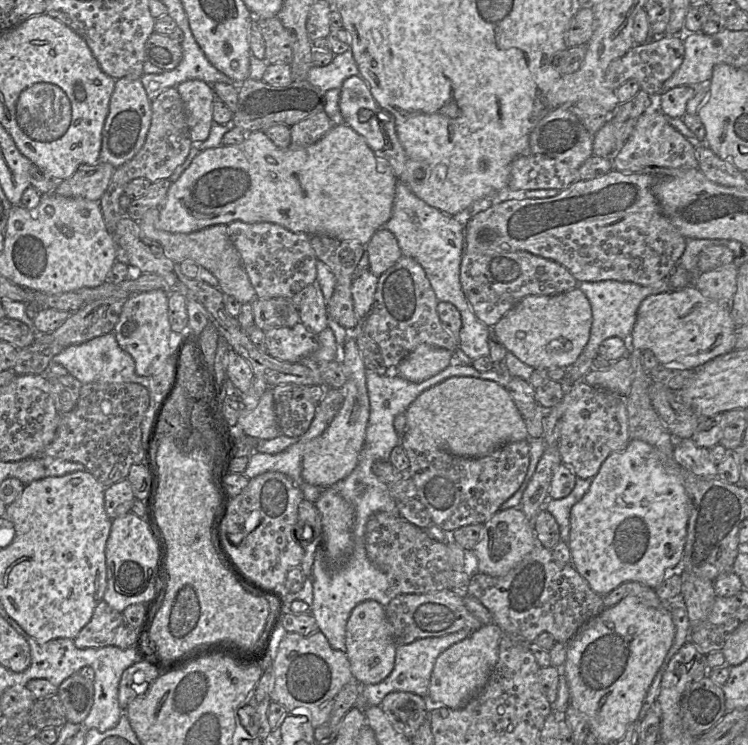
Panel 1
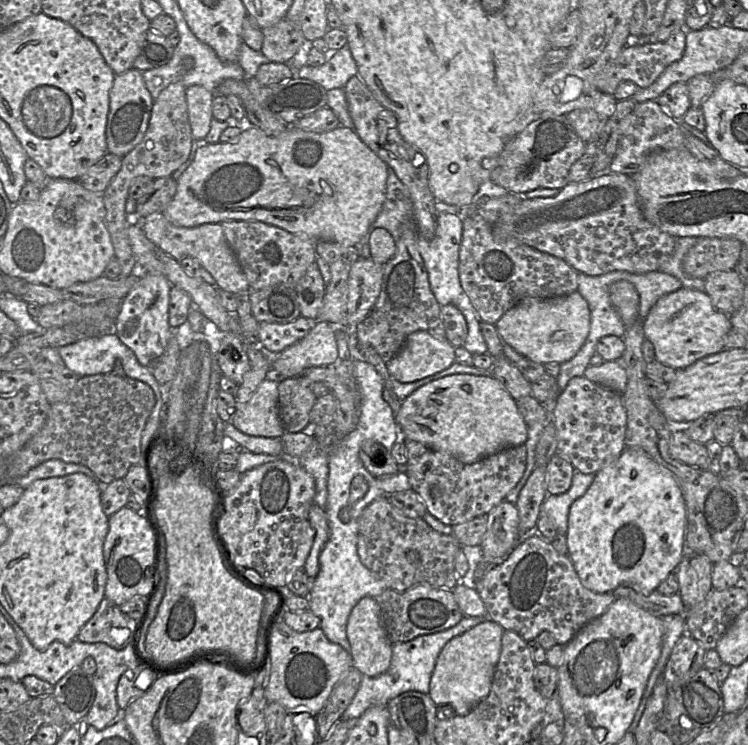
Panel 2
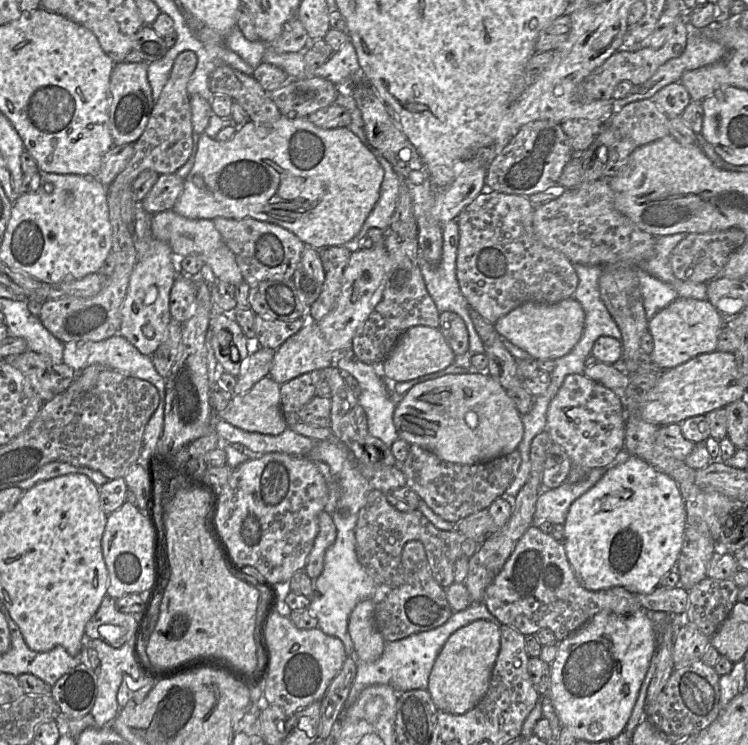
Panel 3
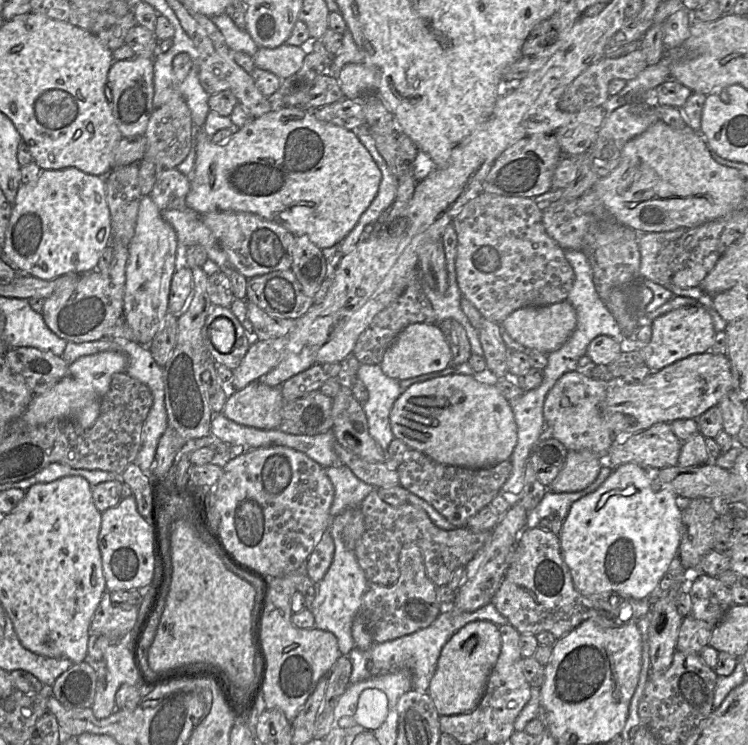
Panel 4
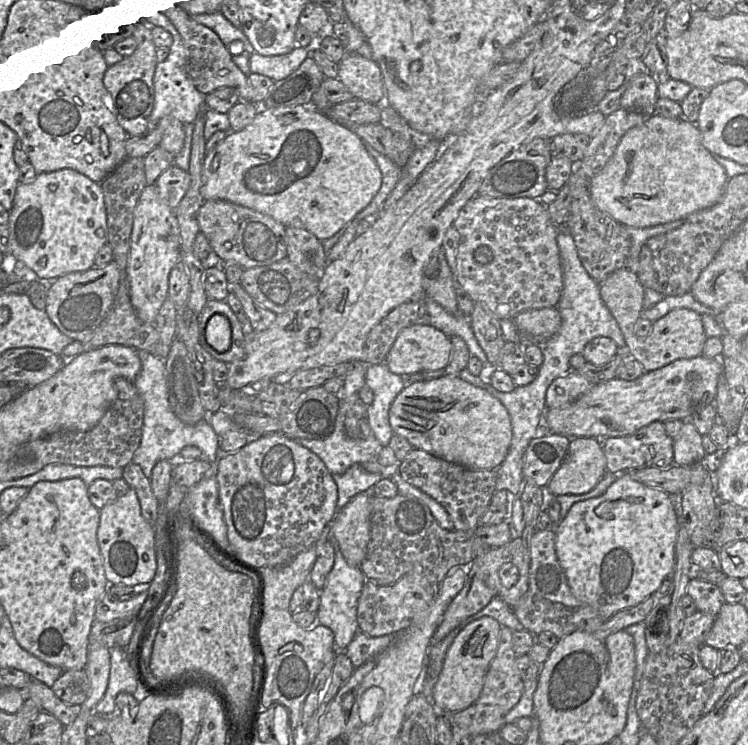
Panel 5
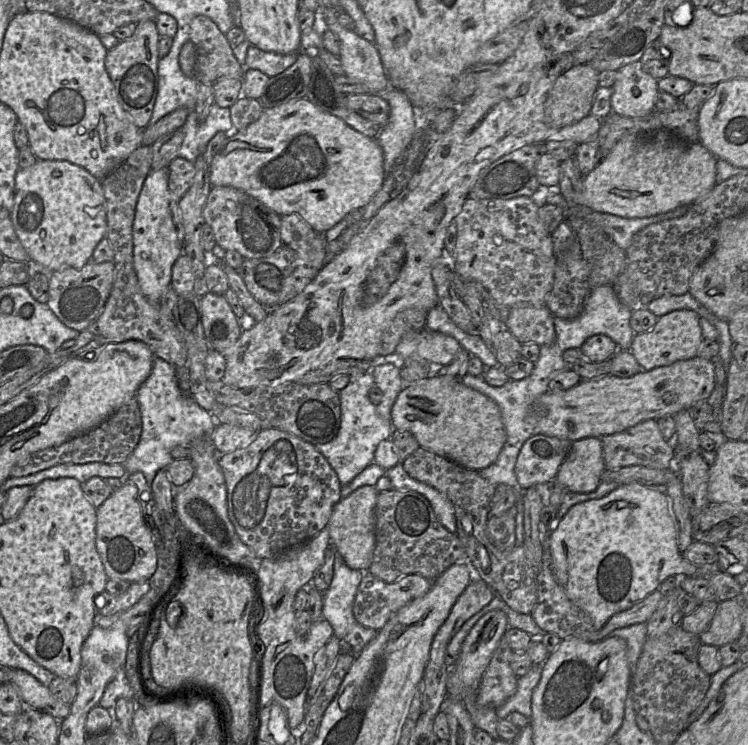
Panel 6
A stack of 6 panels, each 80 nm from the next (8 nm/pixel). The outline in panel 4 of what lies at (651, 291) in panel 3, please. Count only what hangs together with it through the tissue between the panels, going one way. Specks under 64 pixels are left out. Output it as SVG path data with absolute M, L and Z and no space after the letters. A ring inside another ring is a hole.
M643 278L642 283L653 293L652 300L645 308L646 315L644 322L648 322L649 324L657 317L671 310L684 306L699 305L695 299L674 295L670 290L649 279Z

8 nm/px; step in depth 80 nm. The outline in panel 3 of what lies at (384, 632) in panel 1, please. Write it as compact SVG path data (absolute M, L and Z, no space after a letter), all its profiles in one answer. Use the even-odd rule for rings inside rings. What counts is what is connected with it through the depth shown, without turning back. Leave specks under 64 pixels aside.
M371 599L355 606L349 616L348 632L358 661L372 663L382 656L385 640L376 627L374 603Z

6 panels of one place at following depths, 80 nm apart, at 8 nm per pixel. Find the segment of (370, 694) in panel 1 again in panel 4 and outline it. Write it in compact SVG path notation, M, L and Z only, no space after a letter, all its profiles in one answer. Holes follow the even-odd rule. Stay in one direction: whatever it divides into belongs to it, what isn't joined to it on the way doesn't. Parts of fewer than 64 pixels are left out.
M491 602L474 612L461 612L454 609L452 605L441 605L440 615L427 628L394 640L374 643L366 651L360 650L355 646L347 656L352 664L350 684L387 673L409 671L412 679L412 689L419 692L428 691L443 646L459 629L475 620L490 621L497 626L509 624L508 620L498 612L495 605Z

